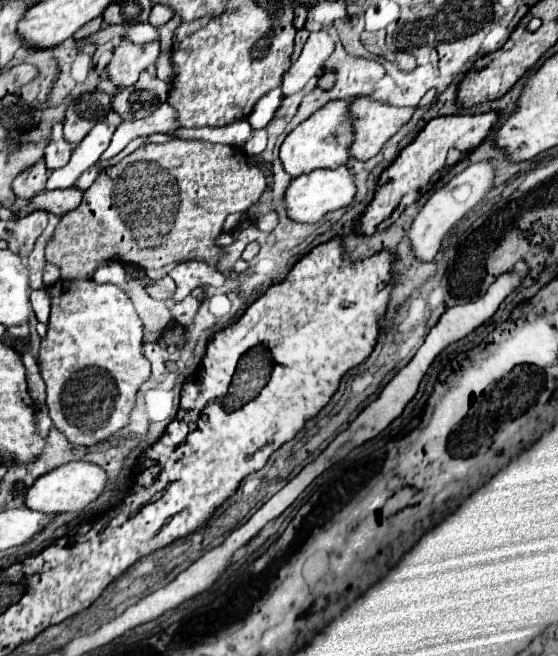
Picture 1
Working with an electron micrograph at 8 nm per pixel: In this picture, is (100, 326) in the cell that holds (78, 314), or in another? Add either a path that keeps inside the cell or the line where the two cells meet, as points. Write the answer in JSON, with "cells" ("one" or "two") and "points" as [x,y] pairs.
{"cells":"one","points":[[89,319]]}

